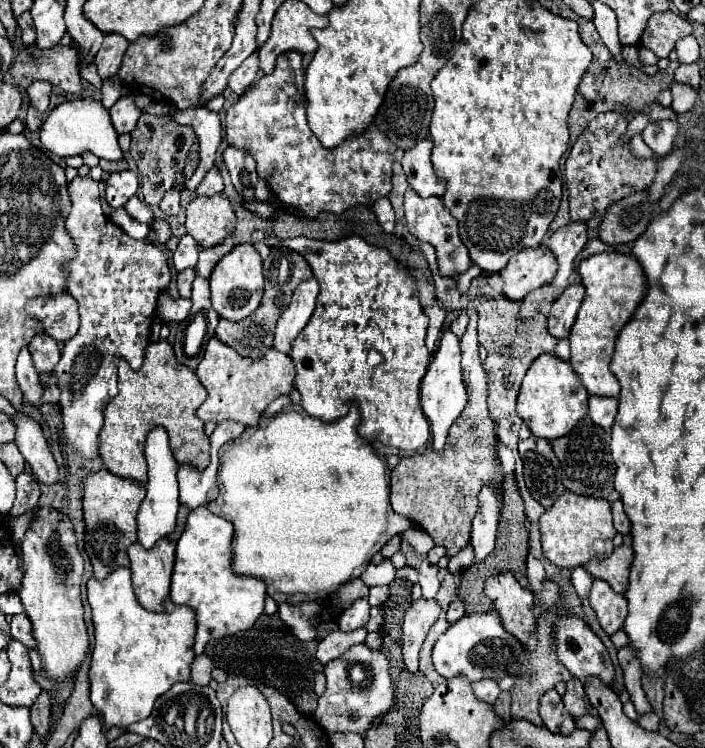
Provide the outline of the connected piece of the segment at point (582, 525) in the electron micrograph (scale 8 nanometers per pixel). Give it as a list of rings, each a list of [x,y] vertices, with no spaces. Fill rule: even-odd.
[[[565,491],[551,509],[539,519],[543,555],[557,567],[575,569],[589,559],[605,559],[613,551],[613,535],[617,533],[611,521],[611,503],[607,499],[595,499],[585,495],[573,495]]]

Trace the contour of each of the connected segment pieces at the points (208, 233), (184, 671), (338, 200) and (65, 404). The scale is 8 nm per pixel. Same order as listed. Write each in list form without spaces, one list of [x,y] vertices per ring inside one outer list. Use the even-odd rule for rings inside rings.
[[[215,195],[215,197],[193,197],[191,203],[187,205],[187,221],[185,221],[187,233],[197,239],[201,247],[213,247],[221,243],[227,235],[235,231],[235,211],[233,205],[225,195]]]
[[[119,567],[107,579],[87,581],[87,601],[93,609],[95,647],[89,669],[91,701],[103,717],[105,729],[129,727],[147,719],[153,703],[173,683],[189,681],[189,665],[195,659],[193,639],[197,617],[191,607],[165,603],[163,613],[147,611],[139,605],[133,585],[131,569]]]
[[[297,51],[279,55],[273,73],[263,75],[227,109],[227,143],[249,151],[257,163],[259,177],[269,183],[271,191],[282,203],[303,211],[309,219],[321,211],[341,213],[347,207],[373,205],[377,199],[387,197],[397,147],[371,123],[367,133],[349,137],[335,149],[325,149],[307,125],[303,77],[305,69]]]
[[[75,177],[69,183],[71,213],[65,229],[77,247],[75,261],[67,263],[67,291],[79,303],[81,325],[75,337],[63,343],[59,365],[53,375],[61,391],[59,407],[63,419],[63,437],[83,459],[99,457],[99,431],[103,427],[103,409],[118,393],[117,365],[111,357],[125,359],[131,369],[143,365],[145,349],[151,341],[151,323],[157,309],[157,297],[169,283],[167,255],[159,245],[135,241],[101,211],[97,181]]]

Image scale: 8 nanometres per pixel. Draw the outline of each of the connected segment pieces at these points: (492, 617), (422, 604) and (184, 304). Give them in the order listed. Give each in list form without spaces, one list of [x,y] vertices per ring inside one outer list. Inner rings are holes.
[[[495,611],[463,615],[459,621],[449,625],[449,629],[437,639],[433,647],[433,665],[445,679],[467,677],[469,681],[479,681],[483,677],[501,679],[505,675],[521,675],[527,669],[527,655],[523,645],[503,629],[501,619]]]
[[[419,599],[407,609],[403,619],[403,663],[405,669],[417,673],[419,669],[419,649],[427,637],[429,627],[439,617],[441,609],[435,599]]]
[[[167,293],[159,297],[159,313],[163,321],[173,321],[173,323],[183,323],[189,315],[191,301],[189,299],[171,299]]]

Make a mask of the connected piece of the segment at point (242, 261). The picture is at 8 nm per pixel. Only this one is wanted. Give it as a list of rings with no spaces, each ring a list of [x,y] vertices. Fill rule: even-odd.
[[[239,243],[229,251],[213,269],[211,277],[211,301],[219,317],[229,321],[241,321],[249,317],[263,297],[263,261],[253,243]]]

